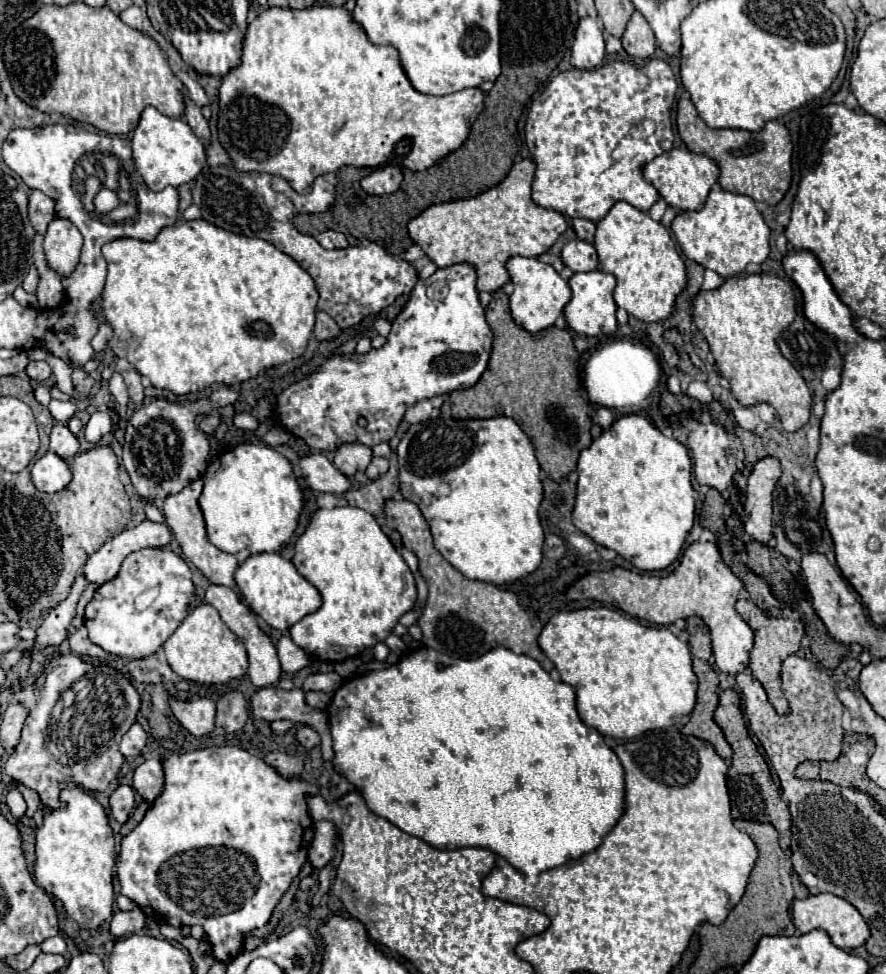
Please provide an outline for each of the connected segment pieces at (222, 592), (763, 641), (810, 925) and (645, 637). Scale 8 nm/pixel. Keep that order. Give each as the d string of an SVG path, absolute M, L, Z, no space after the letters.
M208 586L206 590L206 602L212 604L222 620L230 626L230 630L234 630L234 634L244 642L246 652L248 652L248 660L250 660L250 668L248 668L248 678L256 688L268 688L274 686L280 680L280 662L278 662L278 654L276 648L270 640L270 636L260 628L260 622L256 620L256 616L238 600L238 594L226 586Z
M738 600L736 602L736 610L738 614L748 622L748 626L754 630L754 648L750 652L750 670L754 674L756 680L762 682L766 694L768 694L768 700L770 704L776 708L776 712L780 716L786 716L790 714L790 706L788 706L788 700L784 698L782 694L782 688L780 688L780 666L782 662L790 656L790 654L796 654L798 648L800 648L800 640L804 636L804 624L800 620L786 620L786 618L768 618L762 614L762 610L750 602L750 600Z
M816 894L816 896L808 896L804 900L794 900L792 902L792 920L794 920L798 934L806 934L816 928L826 930L838 948L858 948L858 946L864 946L866 940L870 938L868 924L860 916L860 912L850 902L846 902L844 898L838 898L834 894Z
M604 606L592 610L584 608L554 614L538 636L538 644L554 662L562 682L576 688L576 706L582 722L604 736L632 740L648 730L666 730L684 716L690 716L696 706L698 678L692 670L692 654L688 644L680 642L668 628L640 624Z

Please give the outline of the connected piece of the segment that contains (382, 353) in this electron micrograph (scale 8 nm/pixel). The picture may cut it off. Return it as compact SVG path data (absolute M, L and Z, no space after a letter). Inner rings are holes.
M460 262L436 270L436 274L432 274L428 280L418 280L406 308L392 322L388 342L380 350L370 350L364 356L334 356L326 360L326 364L318 372L286 388L278 396L276 406L280 424L288 428L292 434L300 436L310 448L334 452L344 442L362 442L372 448L380 442L388 442L396 434L396 428L406 408L410 408L412 404L438 394L448 394L460 388L474 386L486 370L492 350L492 330L486 322L484 308L480 306L476 278L476 268L468 262ZM438 280L448 284L448 294L442 300L430 300L426 296L426 288ZM358 418L366 418L364 428L356 426Z

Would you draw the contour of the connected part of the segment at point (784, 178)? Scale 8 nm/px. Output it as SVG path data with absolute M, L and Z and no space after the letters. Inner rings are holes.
M688 98L678 102L678 134L688 146L688 150L696 154L704 154L712 158L720 166L718 184L732 192L750 196L756 202L766 202L776 206L790 188L792 182L792 138L784 124L768 122L762 132L746 132L746 130L714 130L706 126L706 122L698 116L698 110Z

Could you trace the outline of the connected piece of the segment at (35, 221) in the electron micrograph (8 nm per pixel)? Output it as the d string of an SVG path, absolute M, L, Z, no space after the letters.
M34 190L30 196L30 224L32 224L32 228L40 236L44 236L46 228L54 220L54 216L56 216L54 202L40 190Z

